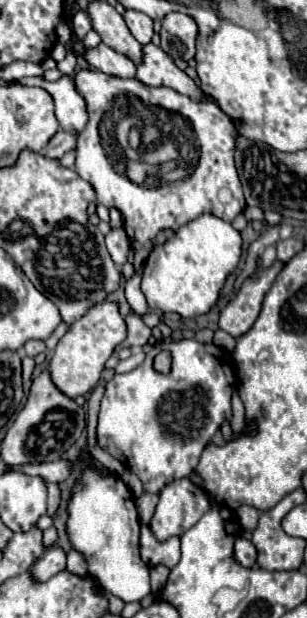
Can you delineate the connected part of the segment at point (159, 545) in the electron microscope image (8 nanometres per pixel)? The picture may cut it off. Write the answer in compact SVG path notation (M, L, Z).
M149 525L141 527L141 559L149 565L165 565L173 569L179 563L179 537L169 537L165 541L159 541Z

